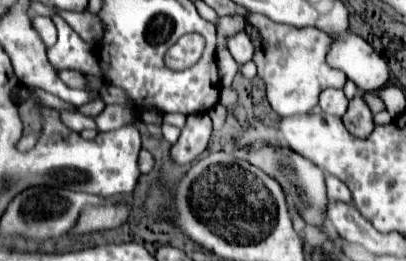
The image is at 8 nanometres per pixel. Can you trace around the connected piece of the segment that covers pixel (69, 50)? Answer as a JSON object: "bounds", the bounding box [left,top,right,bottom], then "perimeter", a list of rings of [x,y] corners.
{"bounds":[48,16,100,78],"perimeter":[[[52,16],[52,22],[58,28],[58,42],[56,46],[48,48],[50,64],[56,70],[70,68],[100,78],[100,66],[92,52],[92,46],[84,42],[60,16]]]}

